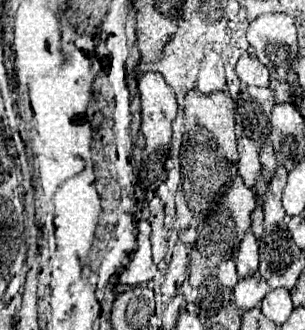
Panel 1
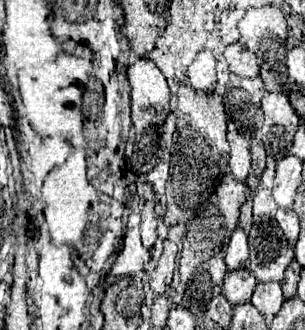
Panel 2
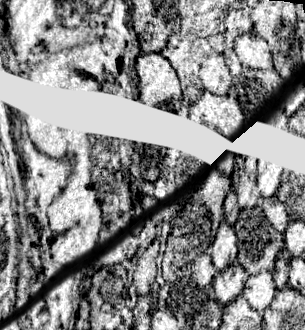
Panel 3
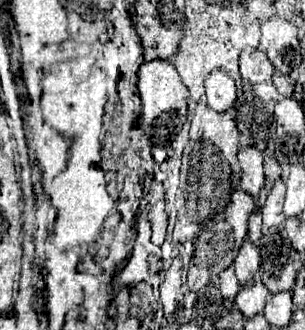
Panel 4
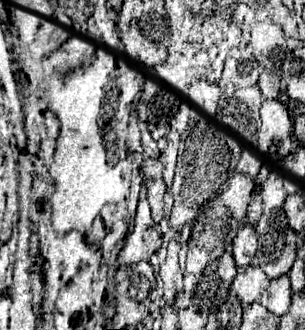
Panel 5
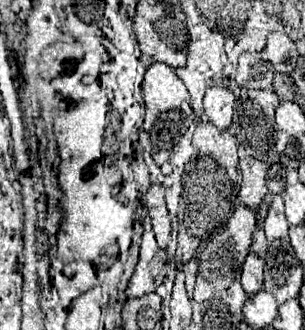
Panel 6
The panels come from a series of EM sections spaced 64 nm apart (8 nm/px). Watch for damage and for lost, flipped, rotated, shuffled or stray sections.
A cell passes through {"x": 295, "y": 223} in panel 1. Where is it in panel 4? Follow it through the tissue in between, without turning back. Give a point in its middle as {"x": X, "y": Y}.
{"x": 300, "y": 241}

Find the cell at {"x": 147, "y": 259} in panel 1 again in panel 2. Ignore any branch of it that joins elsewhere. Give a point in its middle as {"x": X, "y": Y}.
{"x": 132, "y": 260}

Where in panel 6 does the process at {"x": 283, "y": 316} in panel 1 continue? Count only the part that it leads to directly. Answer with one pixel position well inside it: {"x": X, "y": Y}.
{"x": 291, "y": 318}

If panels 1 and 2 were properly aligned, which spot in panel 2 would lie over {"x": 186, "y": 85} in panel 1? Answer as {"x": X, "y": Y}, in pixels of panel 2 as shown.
{"x": 173, "y": 73}

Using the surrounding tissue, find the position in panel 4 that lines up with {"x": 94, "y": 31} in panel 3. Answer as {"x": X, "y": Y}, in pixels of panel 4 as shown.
{"x": 94, "y": 43}

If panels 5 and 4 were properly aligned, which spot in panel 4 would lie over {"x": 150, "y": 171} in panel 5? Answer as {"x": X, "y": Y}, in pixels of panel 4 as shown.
{"x": 153, "y": 192}

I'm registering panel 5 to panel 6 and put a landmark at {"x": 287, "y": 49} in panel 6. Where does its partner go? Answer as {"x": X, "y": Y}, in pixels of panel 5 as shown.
{"x": 278, "y": 47}

